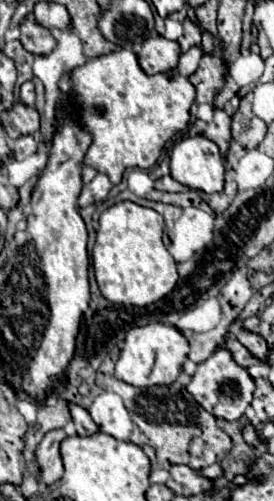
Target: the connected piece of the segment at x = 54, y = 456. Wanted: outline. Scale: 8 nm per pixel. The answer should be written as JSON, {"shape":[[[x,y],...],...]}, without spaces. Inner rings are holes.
{"shape":[[[62,429],[50,431],[50,433],[44,435],[40,445],[36,447],[36,463],[38,463],[38,469],[40,469],[38,483],[52,485],[62,477],[64,467],[62,467],[62,461],[60,461],[58,447],[60,447],[60,441],[64,437],[66,437],[66,433]]]}

